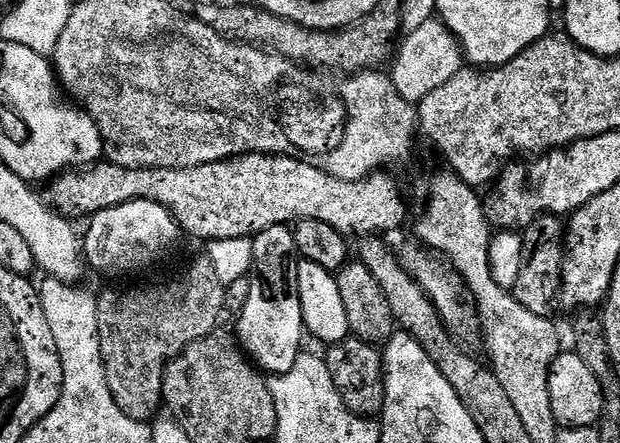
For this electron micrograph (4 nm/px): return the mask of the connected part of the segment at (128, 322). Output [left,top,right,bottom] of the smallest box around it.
[97,254,227,422]

